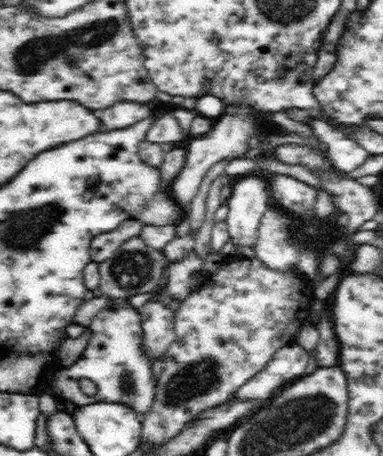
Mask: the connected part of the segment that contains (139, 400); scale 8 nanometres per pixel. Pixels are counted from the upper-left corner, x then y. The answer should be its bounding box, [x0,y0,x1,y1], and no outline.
[36,299,158,419]

